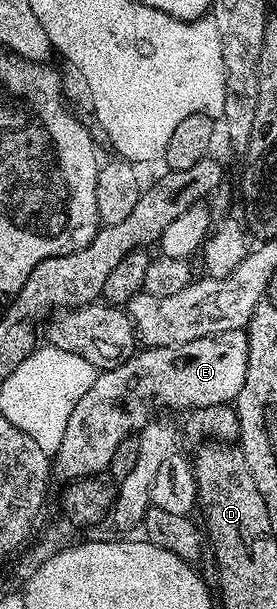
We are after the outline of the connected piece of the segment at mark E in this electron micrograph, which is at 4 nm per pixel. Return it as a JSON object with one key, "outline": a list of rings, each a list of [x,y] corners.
{"outline":[[[242,330],[217,333],[204,339],[189,341],[180,347],[147,347],[132,355],[129,361],[125,361],[125,365],[99,371],[89,393],[85,393],[85,397],[77,401],[77,409],[73,409],[69,425],[65,425],[65,437],[61,437],[61,445],[53,456],[54,474],[60,475],[63,481],[74,481],[106,472],[117,447],[128,436],[142,431],[145,424],[156,418],[158,411],[155,410],[158,407],[167,406],[171,411],[186,412],[188,409],[212,407],[218,403],[230,404],[245,385],[248,365],[247,332]]]}

